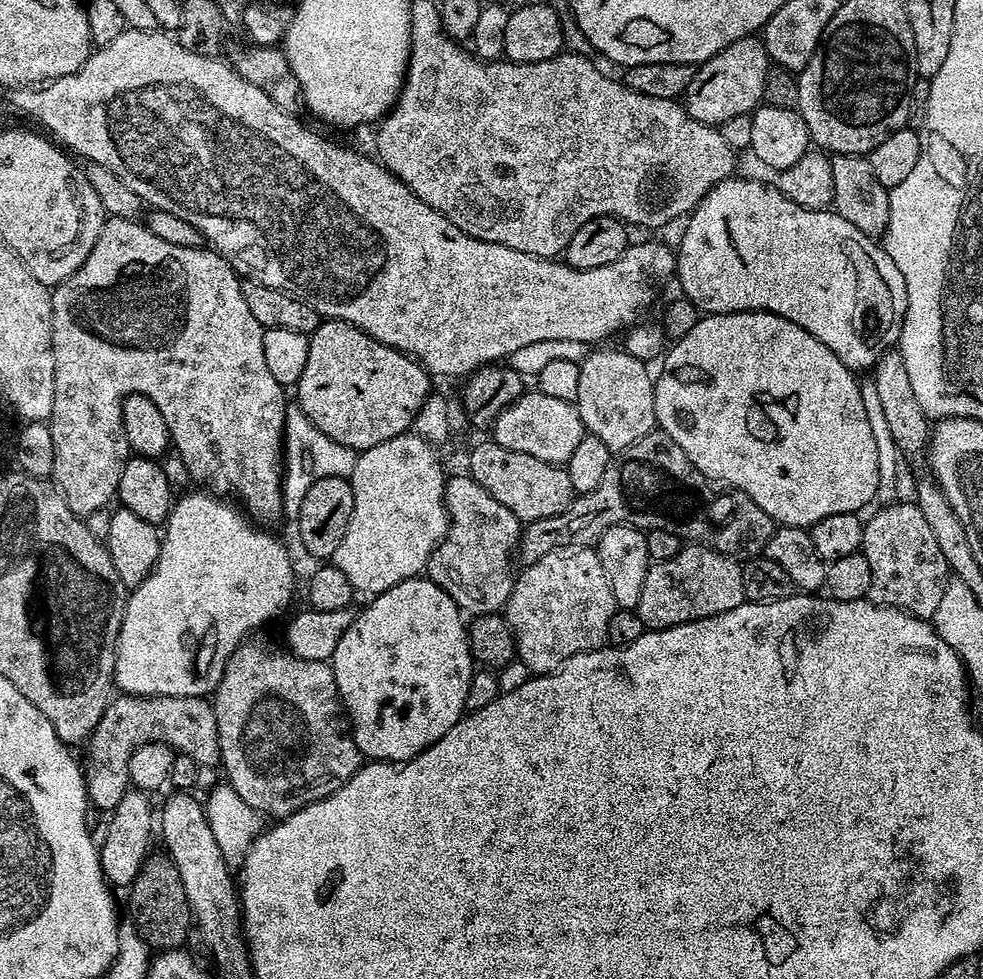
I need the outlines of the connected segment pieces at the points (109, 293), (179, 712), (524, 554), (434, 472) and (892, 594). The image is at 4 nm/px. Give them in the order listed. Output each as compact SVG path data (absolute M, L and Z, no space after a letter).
M117 216L105 219L102 234L98 234L98 242L94 242L94 250L61 284L51 289L52 294L52 353L54 354L54 406L50 417L50 427L54 438L54 470L51 479L60 493L66 498L70 510L78 517L89 518L99 508L113 503L118 490L118 478L122 478L122 470L130 459L130 449L126 442L126 430L122 430L122 402L130 394L142 394L158 406L162 418L166 418L166 426L172 435L171 447L176 449L186 462L186 470L197 485L216 494L227 494L238 501L239 507L253 521L264 526L272 526L276 519L284 516L282 502L282 453L284 450L284 419L289 405L284 404L285 385L274 382L270 370L266 367L266 357L262 350L264 327L254 318L250 306L246 306L246 298L242 294L241 277L227 264L220 253L211 247L191 248L190 246L173 246L170 242L162 242L162 238L154 238L154 234L143 223L136 220L123 220Z
M117 695L86 741L88 768L86 764L84 789L93 809L101 808L104 814L110 814L122 802L122 794L130 791L130 758L134 750L147 744L168 744L179 754L189 755L204 770L217 767L220 739L215 707L202 696Z
M653 430L619 453L608 465L606 478L598 482L596 489L577 495L561 516L525 523L518 545L519 563L521 560L521 565L533 564L553 550L595 545L610 526L619 524L641 530L670 530L670 534L678 534L685 541L704 544L741 562L759 557L774 531L770 514L745 492L724 490L728 492L717 496L708 492L703 496L696 492L703 484L706 484L705 477L689 462L682 446L666 433Z
M415 434L395 436L378 446L370 446L359 453L356 465L350 477L354 490L354 514L338 550L330 557L346 578L350 578L357 593L375 594L390 590L403 580L419 577L428 567L428 559L448 532L448 511L444 505L444 482L446 472L440 469L436 461L437 449L427 440Z
M892 502L887 506L880 506L884 508L878 509L872 517L867 517L867 519L864 520L864 543L862 545L862 551L866 562L870 562L870 590L868 591L867 599L871 600L874 604L885 604L891 608L901 608L902 611L908 612L912 616L917 616L919 620L931 621L933 617L935 617L938 606L942 602L942 594L946 594L946 590L948 589L950 569L946 558L942 558L942 549L938 547L938 542L934 539L934 530L930 530L926 518L922 518L922 510L918 510L915 503L912 502L908 502L908 504L896 503L897 502Z

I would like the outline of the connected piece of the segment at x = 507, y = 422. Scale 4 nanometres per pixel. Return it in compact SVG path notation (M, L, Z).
M538 390L525 391L523 396L506 406L490 429L491 439L498 446L506 446L506 450L530 454L530 458L561 466L567 465L570 454L574 454L585 434L586 429L575 403L562 398L550 398Z

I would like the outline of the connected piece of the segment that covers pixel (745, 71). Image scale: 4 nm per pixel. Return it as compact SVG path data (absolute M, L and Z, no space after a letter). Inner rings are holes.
M755 35L743 36L738 42L726 46L726 50L714 54L693 71L690 86L682 97L688 116L703 124L719 126L726 122L726 118L747 116L755 112L761 107L764 98L769 67L764 41Z

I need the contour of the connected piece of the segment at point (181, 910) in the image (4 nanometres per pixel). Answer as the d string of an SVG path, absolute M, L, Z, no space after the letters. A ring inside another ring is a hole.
M151 853L144 861L135 876L135 880L128 889L130 902L136 910L135 923L139 926L146 942L156 950L168 951L181 947L191 929L192 919L185 897L185 888L182 886L181 876L174 866L171 857L163 853Z

